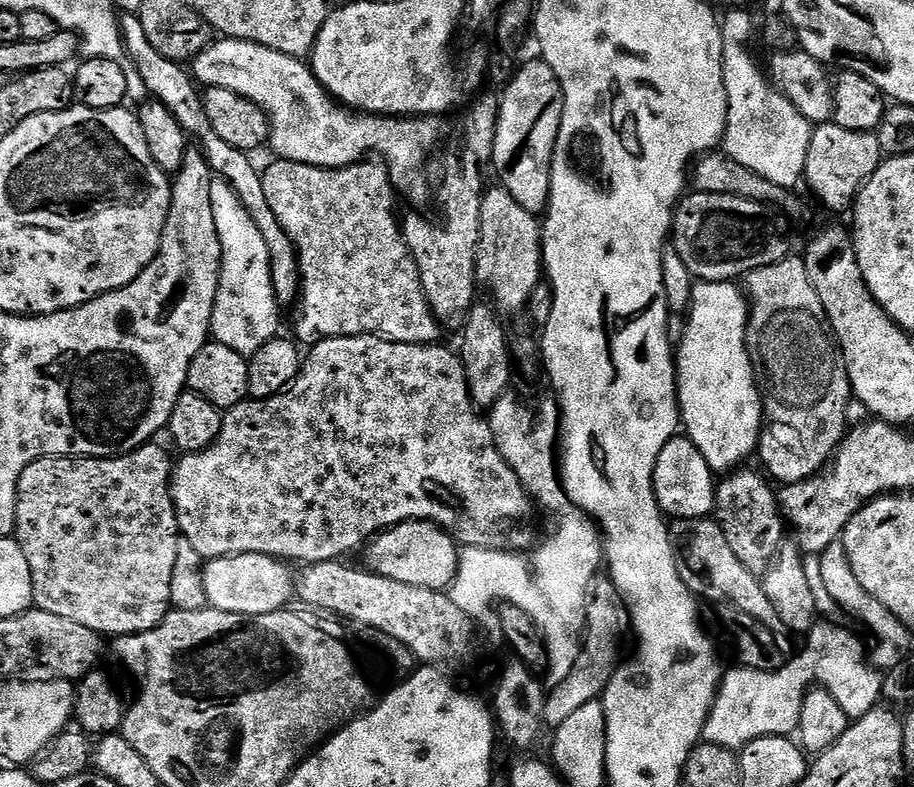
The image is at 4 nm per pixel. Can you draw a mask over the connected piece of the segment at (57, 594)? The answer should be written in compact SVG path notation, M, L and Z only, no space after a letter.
M149 442L134 450L129 456L109 456L107 458L45 458L35 460L26 470L22 470L22 478L18 478L18 490L16 491L16 530L15 540L22 546L22 554L26 554L26 562L30 562L30 574L32 575L32 602L41 612L58 614L58 618L70 618L70 622L78 622L78 626L86 626L90 630L100 633L104 638L115 638L118 636L141 636L144 632L149 632L158 627L169 614L172 608L170 598L170 578L174 578L174 561L178 559L178 546L181 542L180 527L176 517L176 508L172 505L172 473L174 471L173 457L168 457L168 452L164 448L159 448L156 442Z

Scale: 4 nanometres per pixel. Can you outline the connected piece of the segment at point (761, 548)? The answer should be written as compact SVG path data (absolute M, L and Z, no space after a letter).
M747 467L733 471L725 480L721 479L717 483L714 519L720 525L722 534L726 534L726 542L730 542L730 550L734 550L734 555L742 562L742 566L746 566L751 572L763 574L771 568L780 553L780 545L785 543L786 521L780 511L777 489L770 483L769 477L763 471L751 472Z

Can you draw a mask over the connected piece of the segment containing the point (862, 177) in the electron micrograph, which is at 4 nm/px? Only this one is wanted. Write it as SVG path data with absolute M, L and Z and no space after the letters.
M829 122L813 127L810 138L810 150L806 154L806 166L804 167L804 180L808 188L829 208L832 212L847 213L856 202L856 196L864 188L864 184L878 170L882 153L876 132L855 132L838 126L835 122Z

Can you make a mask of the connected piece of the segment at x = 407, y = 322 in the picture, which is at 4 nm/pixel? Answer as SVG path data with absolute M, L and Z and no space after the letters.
M277 158L273 159L272 162L273 164L268 169L266 167L263 169L262 186L266 189L266 199L270 201L270 206L278 217L278 222L282 222L282 230L286 230L286 234L296 248L296 253L300 259L300 298L298 301L300 317L296 320L295 339L304 346L311 346L335 336L380 336L384 340L393 340L399 344L437 343L441 339L439 336L440 332L442 333L442 325L426 302L426 294L416 264L411 258L406 259L405 253L399 247L397 247L398 249L384 249L382 241L367 240L366 237L360 236L360 228L392 228L395 224L397 227L398 216L396 220L396 212L392 209L394 189L391 180L388 179L387 168L380 162L375 162L375 164L372 164L374 162L352 164L348 168L319 168L318 166L306 166L302 162L290 162Z

